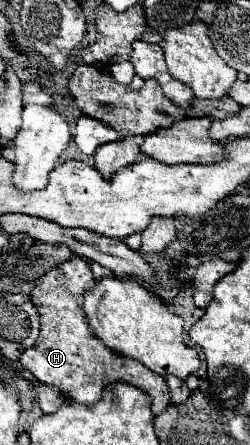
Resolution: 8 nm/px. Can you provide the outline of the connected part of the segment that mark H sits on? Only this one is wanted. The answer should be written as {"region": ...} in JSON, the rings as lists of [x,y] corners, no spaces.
{"region":[[[72,257],[56,267],[52,267],[48,273],[44,273],[40,279],[36,279],[34,289],[30,293],[38,313],[40,313],[40,335],[34,343],[34,347],[26,349],[20,357],[20,365],[28,369],[40,383],[54,385],[66,399],[74,399],[78,403],[96,403],[102,397],[102,389],[114,381],[130,383],[142,391],[146,391],[152,397],[152,413],[158,415],[170,405],[168,385],[162,375],[152,373],[140,361],[130,357],[120,357],[112,353],[96,335],[92,333],[86,313],[82,309],[84,303],[84,291],[94,285],[94,275],[90,271],[90,265],[82,257]]]}

